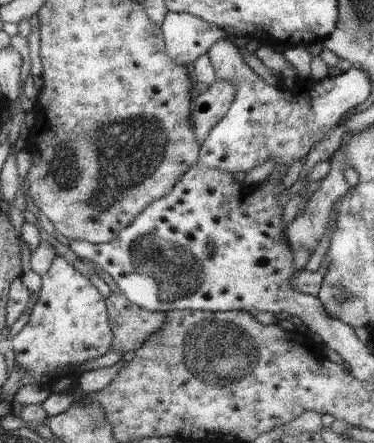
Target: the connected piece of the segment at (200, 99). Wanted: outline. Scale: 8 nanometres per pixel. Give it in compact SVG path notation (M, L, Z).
M215 79L208 86L208 90L201 94L194 93L190 106L190 116L193 121L192 131L198 146L208 135L208 131L218 123L218 120L226 113L236 87L232 81Z

